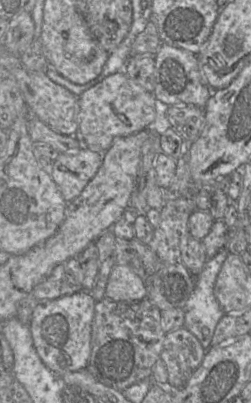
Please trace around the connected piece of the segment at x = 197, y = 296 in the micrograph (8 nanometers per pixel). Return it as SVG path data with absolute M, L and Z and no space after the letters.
M224 247L214 257L208 258L196 277L192 294L182 309L184 328L190 331L206 350L212 345L213 332L225 315L214 295L214 285L228 254Z

